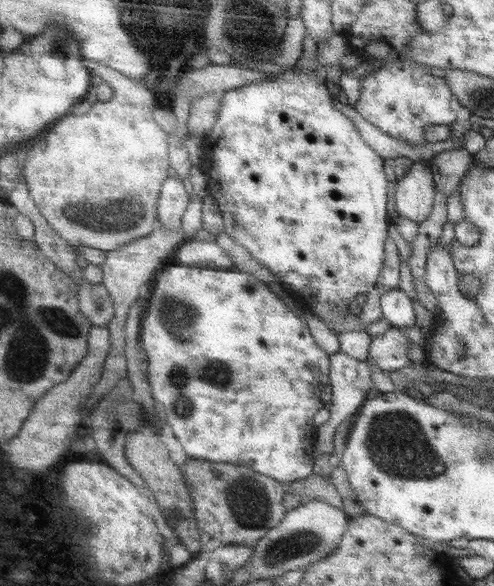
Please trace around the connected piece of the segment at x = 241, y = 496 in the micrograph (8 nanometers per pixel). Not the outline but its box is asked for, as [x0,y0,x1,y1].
[185,458,289,544]

